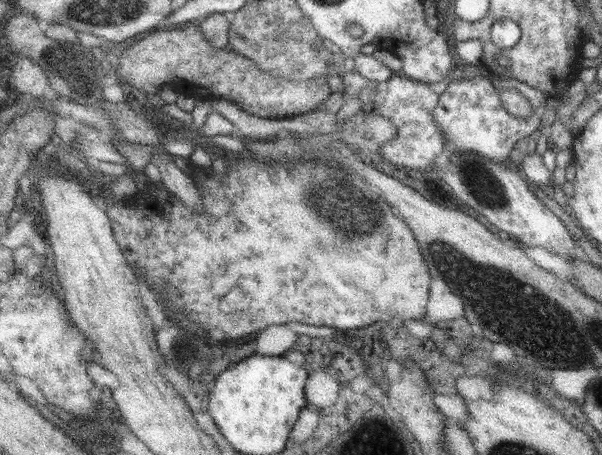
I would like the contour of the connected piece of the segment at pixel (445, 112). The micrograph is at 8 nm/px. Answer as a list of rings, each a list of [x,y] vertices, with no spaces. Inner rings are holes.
[[[483,76],[451,80],[437,96],[433,122],[441,130],[447,152],[475,152],[493,162],[507,163],[513,144],[541,127],[541,112],[534,109],[527,118],[514,118],[499,105],[496,89]]]

